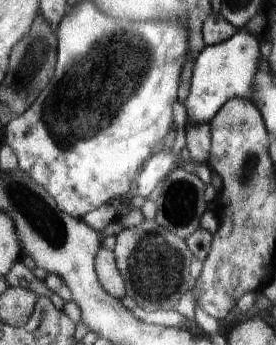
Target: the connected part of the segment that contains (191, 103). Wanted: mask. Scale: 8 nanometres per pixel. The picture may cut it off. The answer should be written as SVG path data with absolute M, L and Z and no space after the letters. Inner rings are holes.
M237 29L229 40L221 44L206 46L194 64L190 85L187 87L189 94L183 103L188 120L209 123L229 100L251 100L254 97L254 79L258 77L260 58L260 43L247 29Z

